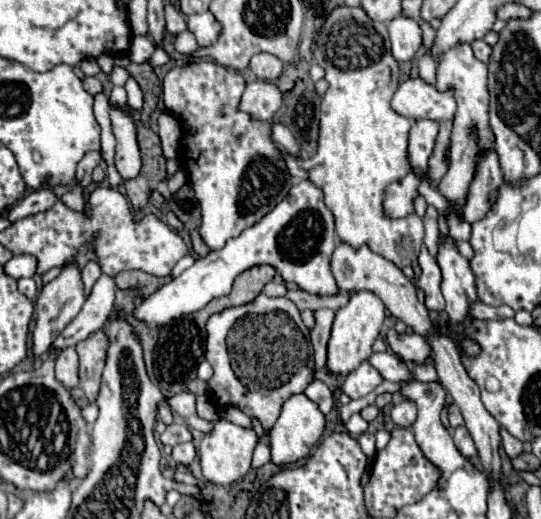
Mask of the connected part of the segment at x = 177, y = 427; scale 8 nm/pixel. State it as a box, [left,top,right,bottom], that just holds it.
[161,424,193,446]

